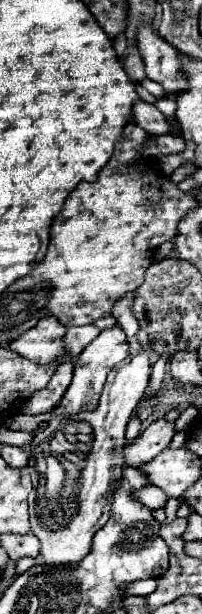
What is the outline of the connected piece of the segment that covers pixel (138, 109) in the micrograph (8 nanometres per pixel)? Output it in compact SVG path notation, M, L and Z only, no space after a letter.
M138 100L134 104L134 118L136 118L138 126L144 128L148 134L154 134L156 136L156 134L170 132L170 128L168 128L170 122L166 120L166 116L160 110L156 110L156 106L146 104L142 100Z

